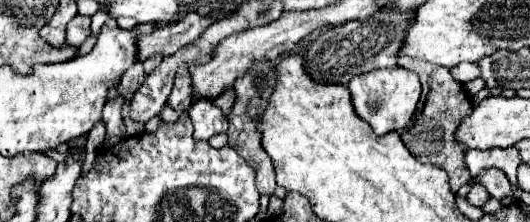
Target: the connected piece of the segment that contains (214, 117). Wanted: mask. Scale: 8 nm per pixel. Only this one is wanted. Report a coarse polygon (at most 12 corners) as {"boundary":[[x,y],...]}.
{"boundary":[[210,100],[194,102],[188,114],[196,140],[228,130],[228,118]]}

